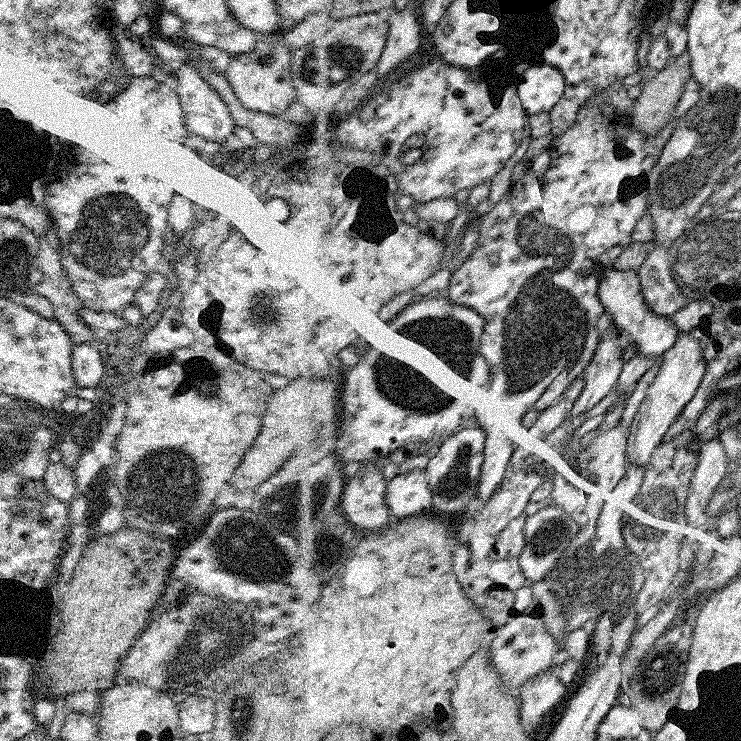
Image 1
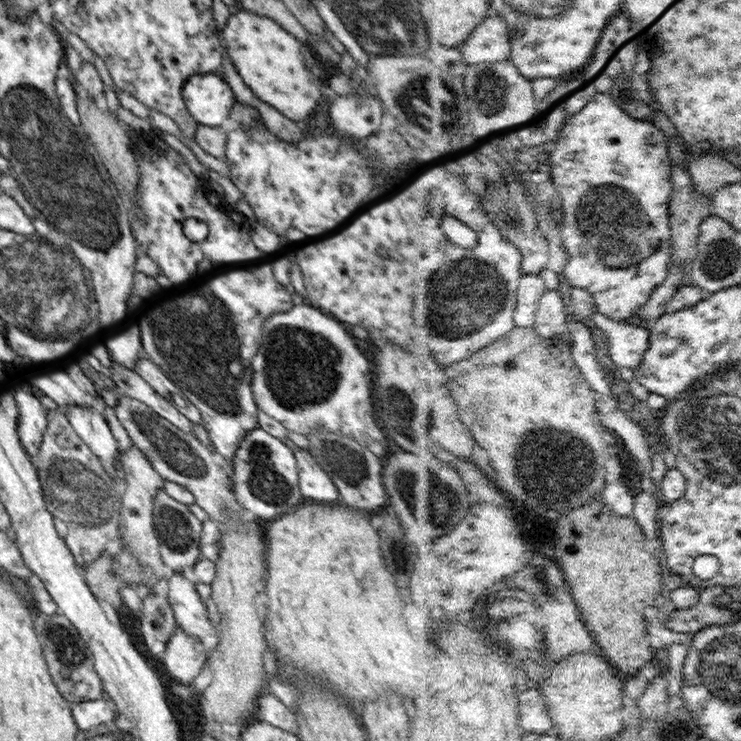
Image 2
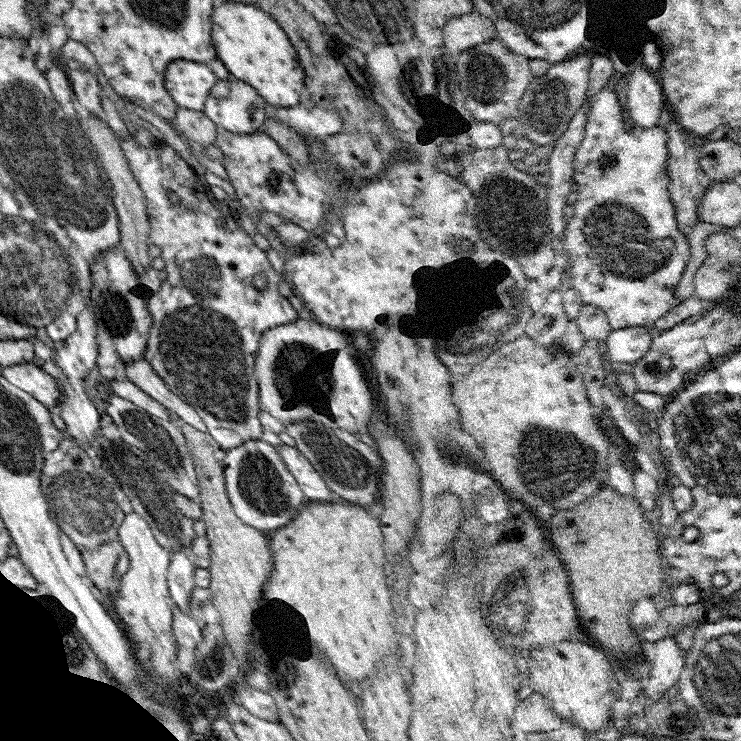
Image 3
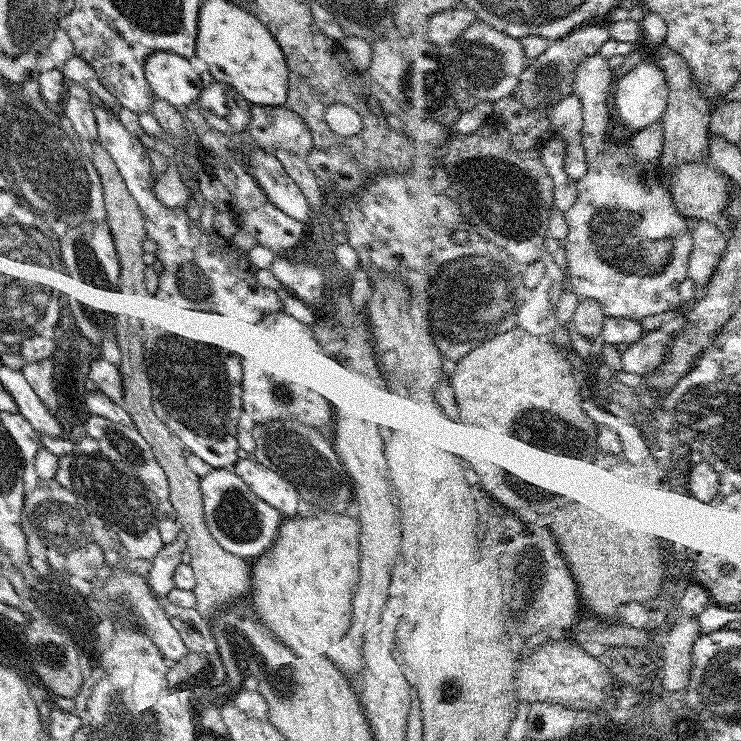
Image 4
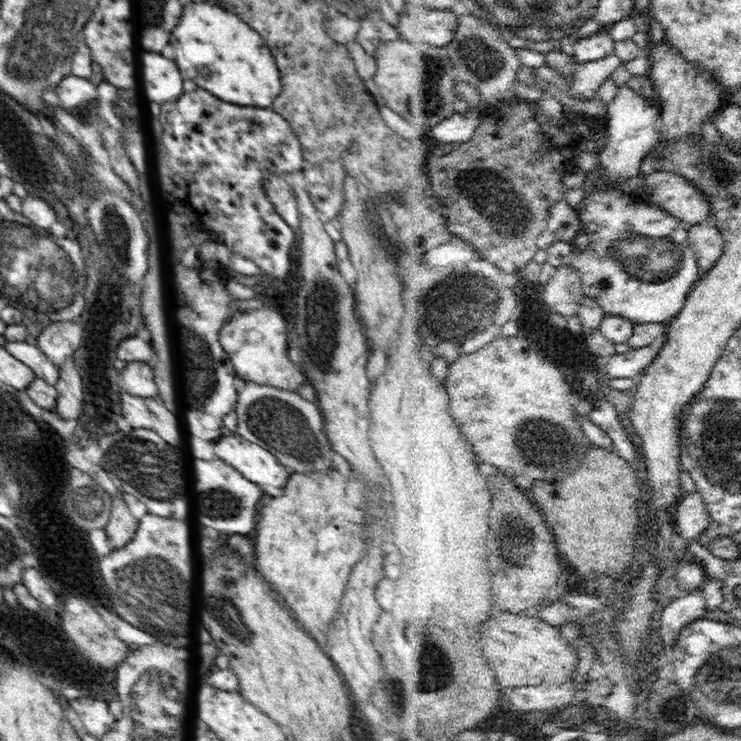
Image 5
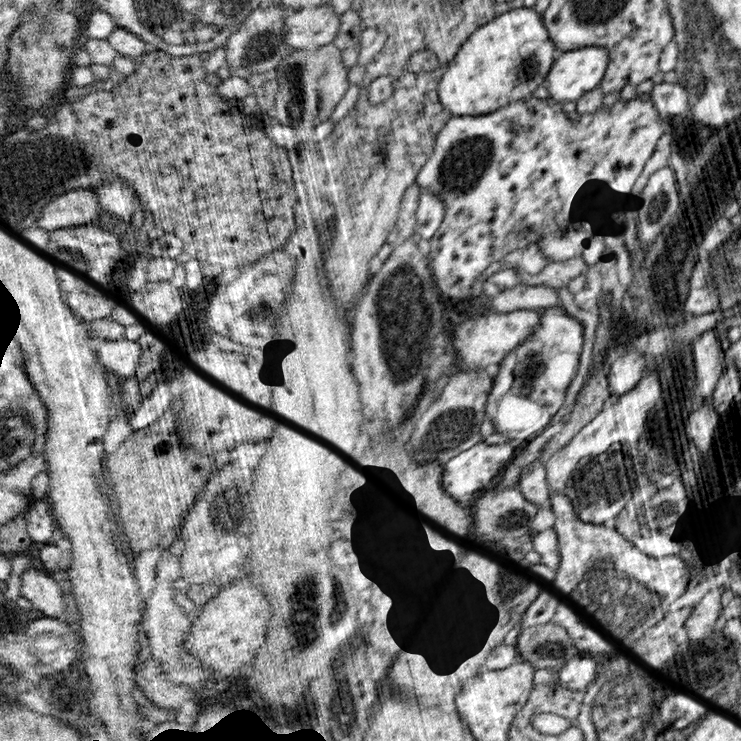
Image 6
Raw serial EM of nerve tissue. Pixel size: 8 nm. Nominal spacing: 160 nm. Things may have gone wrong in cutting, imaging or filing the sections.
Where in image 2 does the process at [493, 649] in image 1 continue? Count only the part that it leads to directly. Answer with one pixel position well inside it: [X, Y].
[193, 617]

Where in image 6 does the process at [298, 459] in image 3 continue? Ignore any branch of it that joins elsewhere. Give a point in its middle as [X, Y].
[464, 477]

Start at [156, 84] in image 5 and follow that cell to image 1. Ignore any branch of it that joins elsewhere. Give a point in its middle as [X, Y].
[542, 87]

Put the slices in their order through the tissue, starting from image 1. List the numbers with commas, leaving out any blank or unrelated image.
1, 2, 3, 4, 5, 6

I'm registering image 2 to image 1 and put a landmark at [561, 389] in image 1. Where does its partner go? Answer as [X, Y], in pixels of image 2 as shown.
[175, 395]

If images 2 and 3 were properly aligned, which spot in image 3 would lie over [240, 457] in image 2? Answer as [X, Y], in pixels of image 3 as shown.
[244, 463]

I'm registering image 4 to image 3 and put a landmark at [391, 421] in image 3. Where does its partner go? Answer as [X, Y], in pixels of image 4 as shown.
[376, 438]

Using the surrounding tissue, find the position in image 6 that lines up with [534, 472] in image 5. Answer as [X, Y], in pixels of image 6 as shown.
[203, 463]

